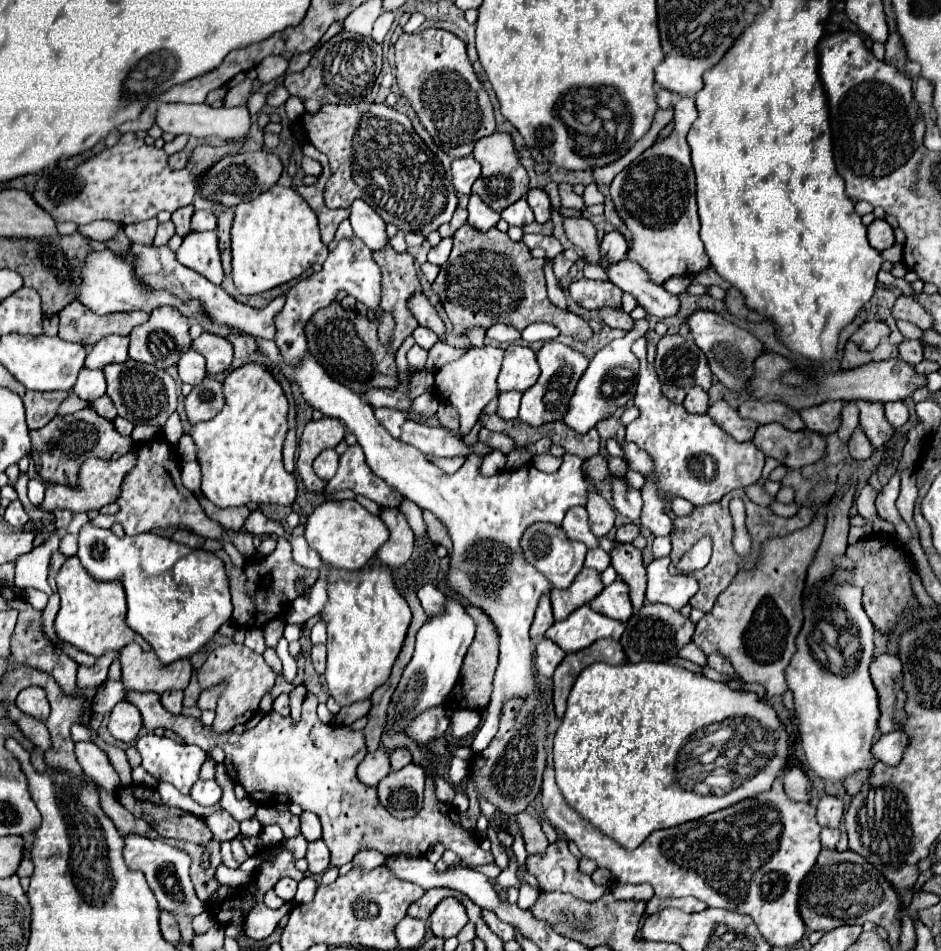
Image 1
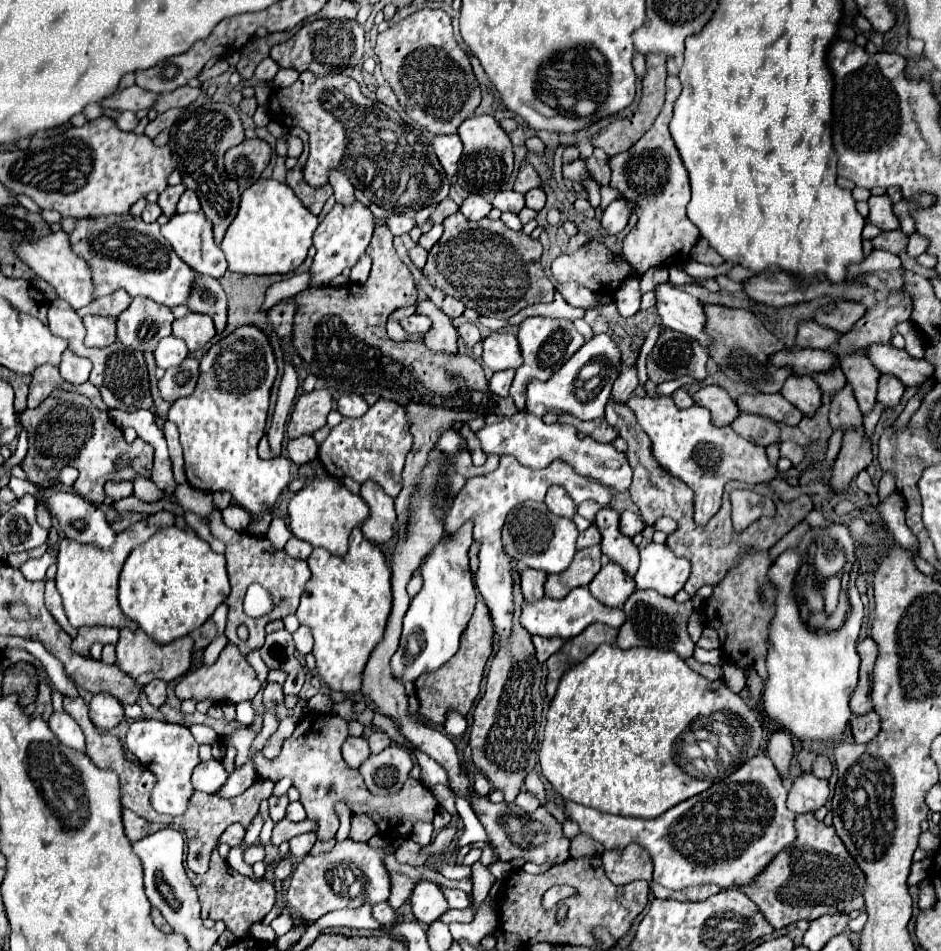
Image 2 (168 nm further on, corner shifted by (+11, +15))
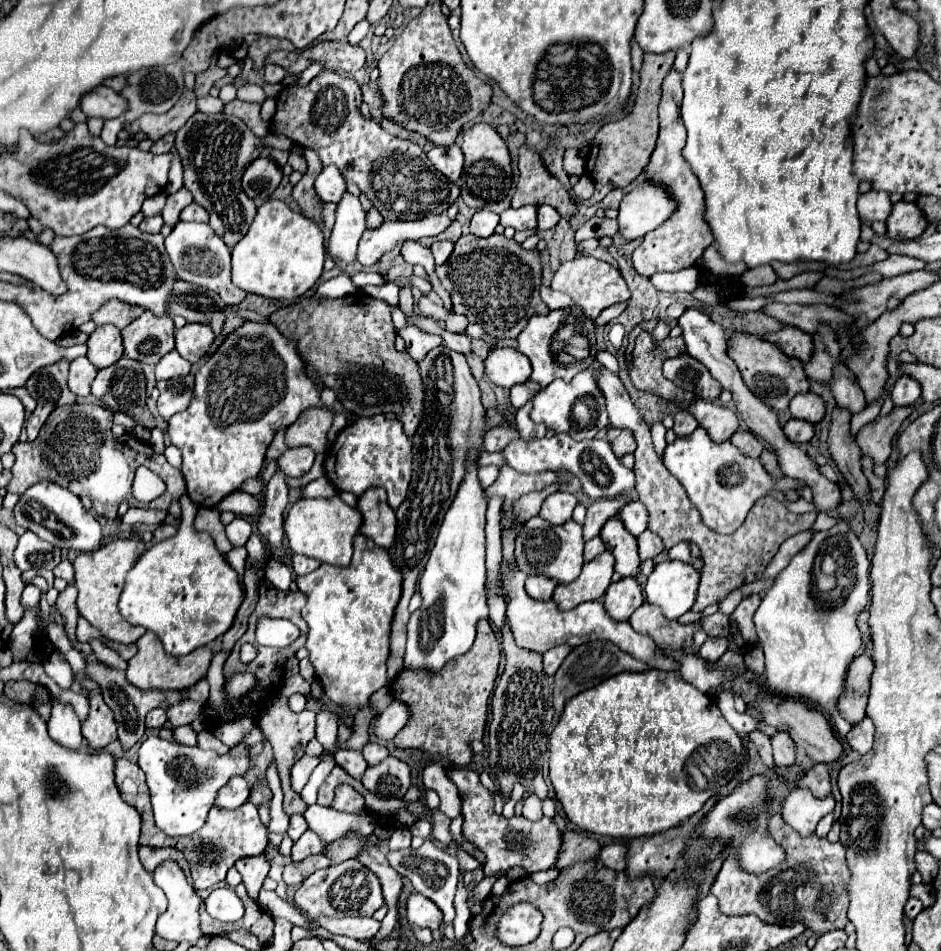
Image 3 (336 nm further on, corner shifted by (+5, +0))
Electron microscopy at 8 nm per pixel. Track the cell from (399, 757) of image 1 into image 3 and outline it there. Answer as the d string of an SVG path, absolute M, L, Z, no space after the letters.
M367 742L365 748L363 748L361 752L363 752L363 756L365 756L365 760L367 760L369 766L375 766L375 764L383 762L383 760L389 756L387 746L383 746L383 744L375 744L375 742Z

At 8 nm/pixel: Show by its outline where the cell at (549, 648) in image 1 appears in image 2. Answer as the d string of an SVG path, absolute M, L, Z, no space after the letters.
M533 637L533 645L535 645L535 651L537 651L537 659L541 661L541 663L545 663L547 661L547 657L551 657L557 649L561 649L561 645L563 645L563 639L557 639L557 637L553 637L553 639L545 639L545 637Z

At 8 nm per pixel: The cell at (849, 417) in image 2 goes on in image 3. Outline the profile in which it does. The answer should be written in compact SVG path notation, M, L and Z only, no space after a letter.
M845 364L837 366L833 382L829 386L833 390L833 396L835 396L835 402L839 408L849 410L851 414L857 414L867 406L863 390L855 382L855 376L851 374L851 370L845 368Z

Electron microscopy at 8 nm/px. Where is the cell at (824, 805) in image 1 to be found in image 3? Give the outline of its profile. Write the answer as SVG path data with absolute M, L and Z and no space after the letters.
M797 788L791 790L791 794L783 800L781 814L787 820L787 824L797 830L801 836L809 836L815 832L817 822L833 812L835 798L815 798L807 788Z

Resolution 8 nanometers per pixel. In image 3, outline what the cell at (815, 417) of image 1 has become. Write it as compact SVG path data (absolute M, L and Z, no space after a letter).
M813 392L797 394L797 396L791 400L789 408L791 408L793 418L803 418L803 420L807 420L807 422L811 422L811 424L819 424L819 422L823 420L823 416L825 416L825 404L823 404L823 400L821 400L817 394L813 394Z

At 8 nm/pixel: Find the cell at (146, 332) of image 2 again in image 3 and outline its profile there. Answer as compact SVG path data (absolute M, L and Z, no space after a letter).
M143 312L121 334L123 334L125 356L127 358L133 358L137 362L143 362L143 364L157 364L167 352L171 352L175 348L175 326L169 316L157 318L151 312Z

